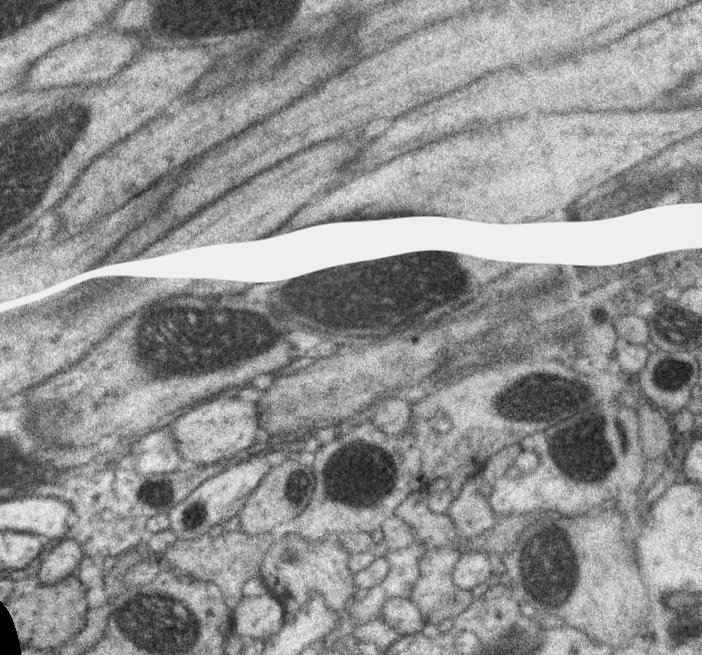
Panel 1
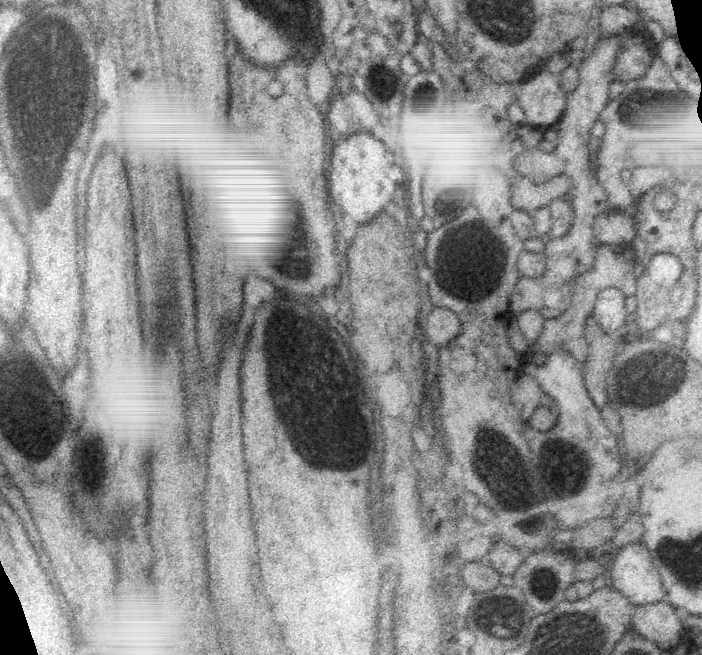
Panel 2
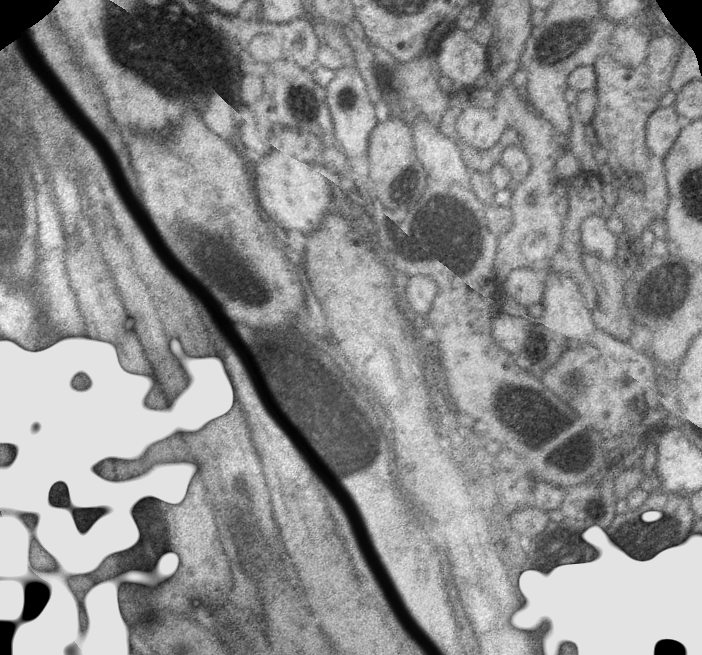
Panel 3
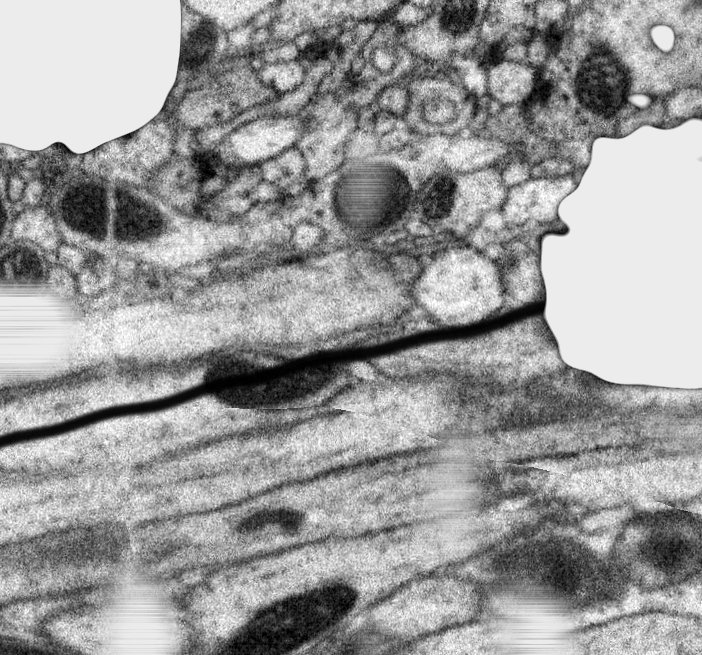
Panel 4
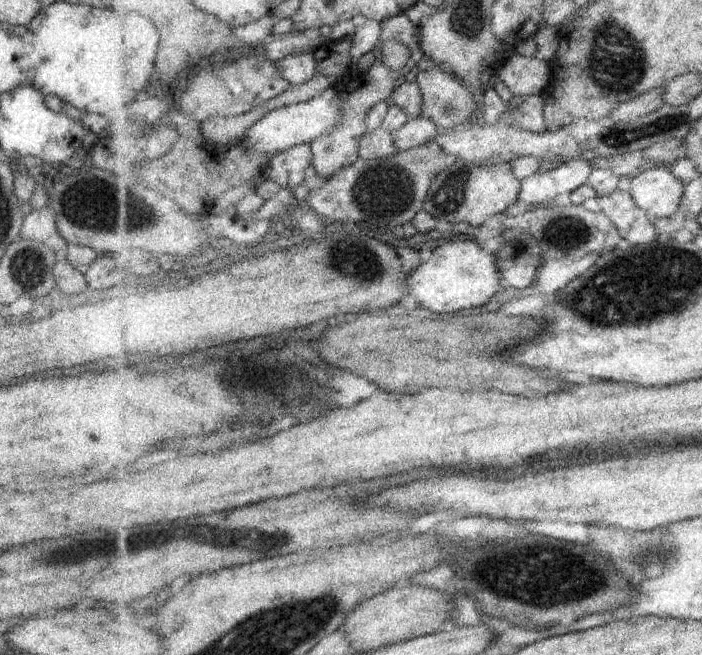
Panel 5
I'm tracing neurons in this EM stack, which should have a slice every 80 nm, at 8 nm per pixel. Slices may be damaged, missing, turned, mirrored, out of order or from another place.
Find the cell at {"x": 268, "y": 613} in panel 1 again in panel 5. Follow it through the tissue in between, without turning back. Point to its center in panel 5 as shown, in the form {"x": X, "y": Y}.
{"x": 525, "y": 76}

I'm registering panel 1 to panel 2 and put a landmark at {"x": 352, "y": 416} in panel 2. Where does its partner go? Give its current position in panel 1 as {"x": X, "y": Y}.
{"x": 430, "y": 300}

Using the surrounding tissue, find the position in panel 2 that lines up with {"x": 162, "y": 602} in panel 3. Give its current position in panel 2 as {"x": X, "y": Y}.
{"x": 82, "y": 541}

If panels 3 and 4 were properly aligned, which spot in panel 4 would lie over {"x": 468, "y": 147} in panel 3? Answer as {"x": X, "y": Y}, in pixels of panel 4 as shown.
{"x": 430, "y": 127}

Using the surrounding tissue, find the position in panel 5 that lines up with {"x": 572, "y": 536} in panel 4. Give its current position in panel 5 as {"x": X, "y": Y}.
{"x": 561, "y": 541}

